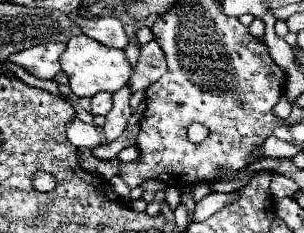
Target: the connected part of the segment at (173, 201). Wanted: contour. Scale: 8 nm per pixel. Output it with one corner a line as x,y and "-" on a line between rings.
168,185
165,192
165,202
175,211
181,200
181,189
173,185

